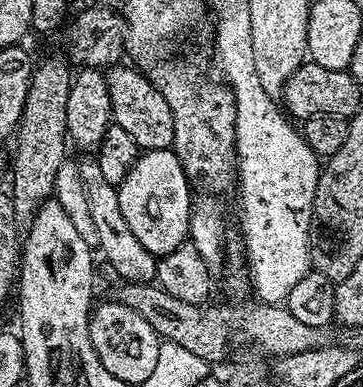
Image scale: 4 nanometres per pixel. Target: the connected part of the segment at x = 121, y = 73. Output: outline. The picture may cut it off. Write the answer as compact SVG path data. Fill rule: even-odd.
M125 65L108 67L105 74L111 96L113 122L123 128L131 140L135 140L138 151L170 149L175 140L175 116L171 116L171 108L167 100L163 100L163 92L159 92L159 88L155 88L155 84L140 69Z

